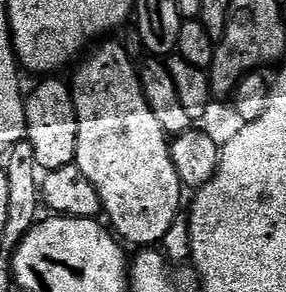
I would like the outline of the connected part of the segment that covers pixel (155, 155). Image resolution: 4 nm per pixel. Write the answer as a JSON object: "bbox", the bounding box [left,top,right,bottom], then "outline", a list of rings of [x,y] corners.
{"bbox":[71,40,183,247],"outline":[[[111,40],[100,42],[71,78],[77,117],[75,162],[99,193],[102,210],[106,217],[108,215],[112,230],[134,247],[153,247],[160,244],[167,230],[180,216],[183,184],[171,161],[169,136],[142,95],[138,68],[125,53],[122,42]]]}

